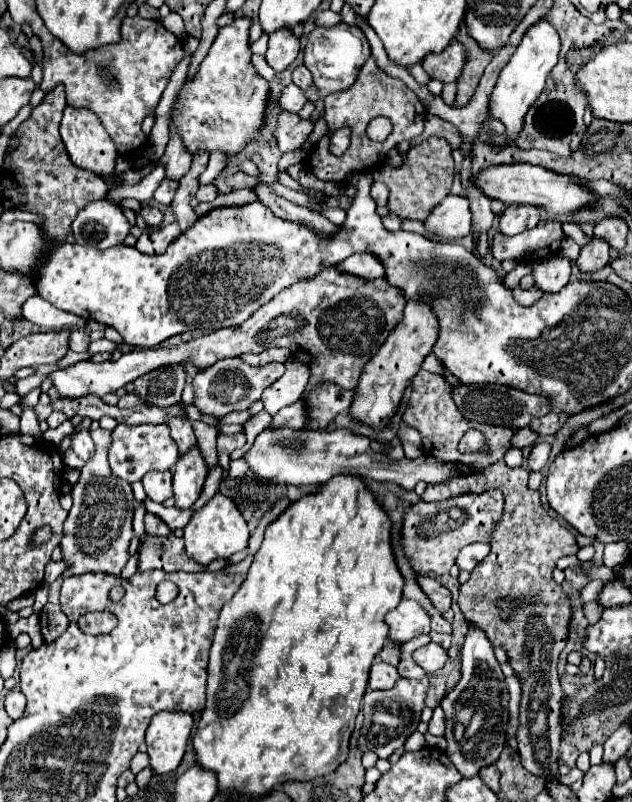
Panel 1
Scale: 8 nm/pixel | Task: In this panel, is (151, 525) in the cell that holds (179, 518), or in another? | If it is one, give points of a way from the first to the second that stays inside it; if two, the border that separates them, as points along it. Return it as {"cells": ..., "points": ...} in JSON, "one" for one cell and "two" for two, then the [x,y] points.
{"cells":"two","points":[[147,512],[151,512],[154,513],[156,516],[159,516],[160,520],[163,520],[164,524],[167,524],[168,528],[171,528],[172,530]]}

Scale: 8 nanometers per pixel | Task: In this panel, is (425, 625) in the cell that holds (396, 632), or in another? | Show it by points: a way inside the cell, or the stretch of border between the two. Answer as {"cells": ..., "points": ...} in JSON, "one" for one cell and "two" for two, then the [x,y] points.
{"cells":"one","points":[[411,626]]}

